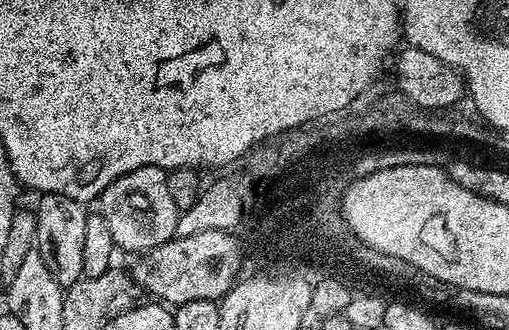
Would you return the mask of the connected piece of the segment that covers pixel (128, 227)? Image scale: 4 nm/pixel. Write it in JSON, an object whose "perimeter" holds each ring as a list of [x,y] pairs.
{"perimeter":[[[141,167],[120,176],[100,196],[100,213],[108,221],[115,248],[145,253],[164,245],[178,235],[179,210],[168,193],[166,171],[160,167]]]}

